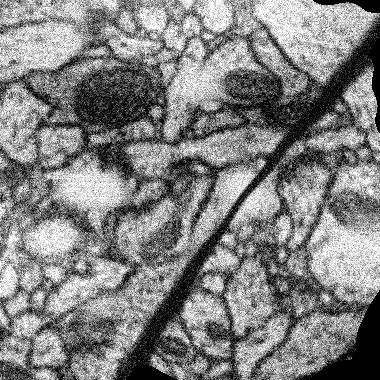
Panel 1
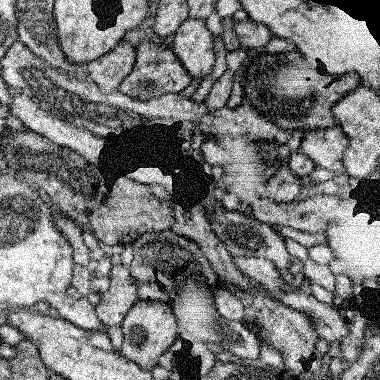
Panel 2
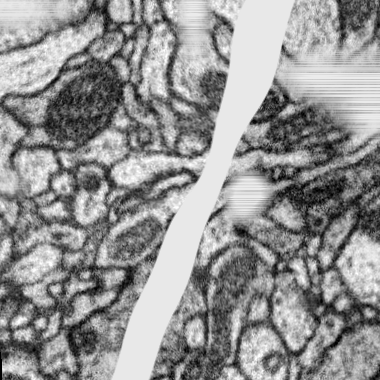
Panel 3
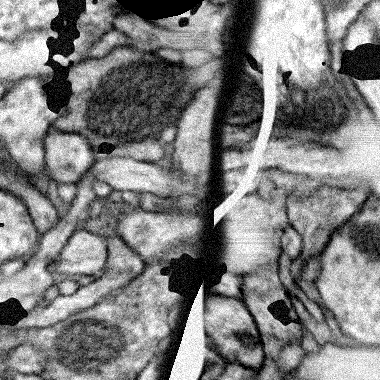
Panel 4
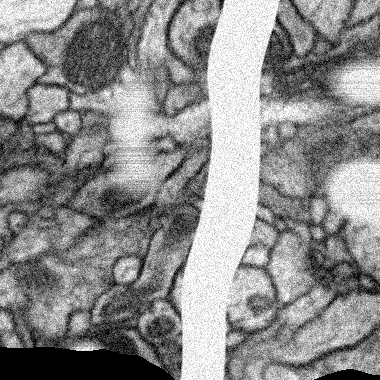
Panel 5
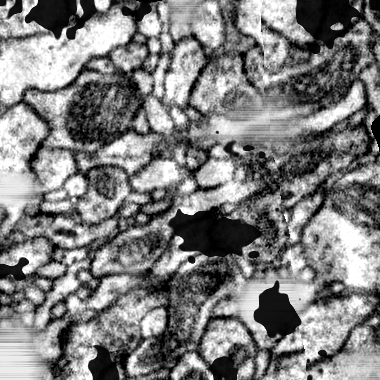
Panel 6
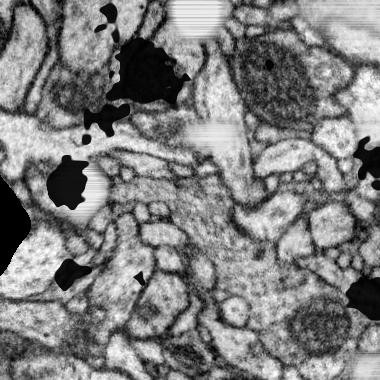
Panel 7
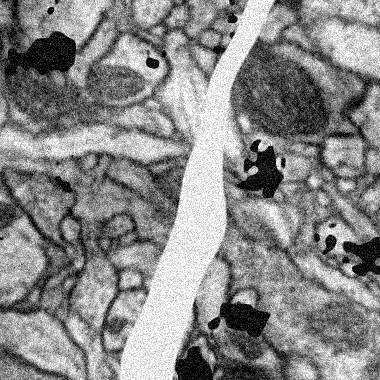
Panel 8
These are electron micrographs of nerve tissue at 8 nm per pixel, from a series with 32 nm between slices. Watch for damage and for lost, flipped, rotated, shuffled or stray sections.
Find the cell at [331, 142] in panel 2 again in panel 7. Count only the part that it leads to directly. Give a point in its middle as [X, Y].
[337, 135]

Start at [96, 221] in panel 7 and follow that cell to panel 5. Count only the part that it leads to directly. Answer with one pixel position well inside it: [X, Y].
[319, 207]

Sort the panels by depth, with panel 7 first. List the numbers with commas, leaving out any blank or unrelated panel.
7, 4, 8, 1, 5, 3, 6, 2

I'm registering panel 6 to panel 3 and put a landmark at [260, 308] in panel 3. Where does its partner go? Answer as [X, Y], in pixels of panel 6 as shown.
[231, 304]

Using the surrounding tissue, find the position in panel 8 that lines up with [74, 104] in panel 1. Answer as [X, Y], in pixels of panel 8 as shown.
[328, 110]

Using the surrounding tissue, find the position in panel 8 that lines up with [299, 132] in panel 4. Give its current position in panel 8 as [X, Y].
[67, 117]

